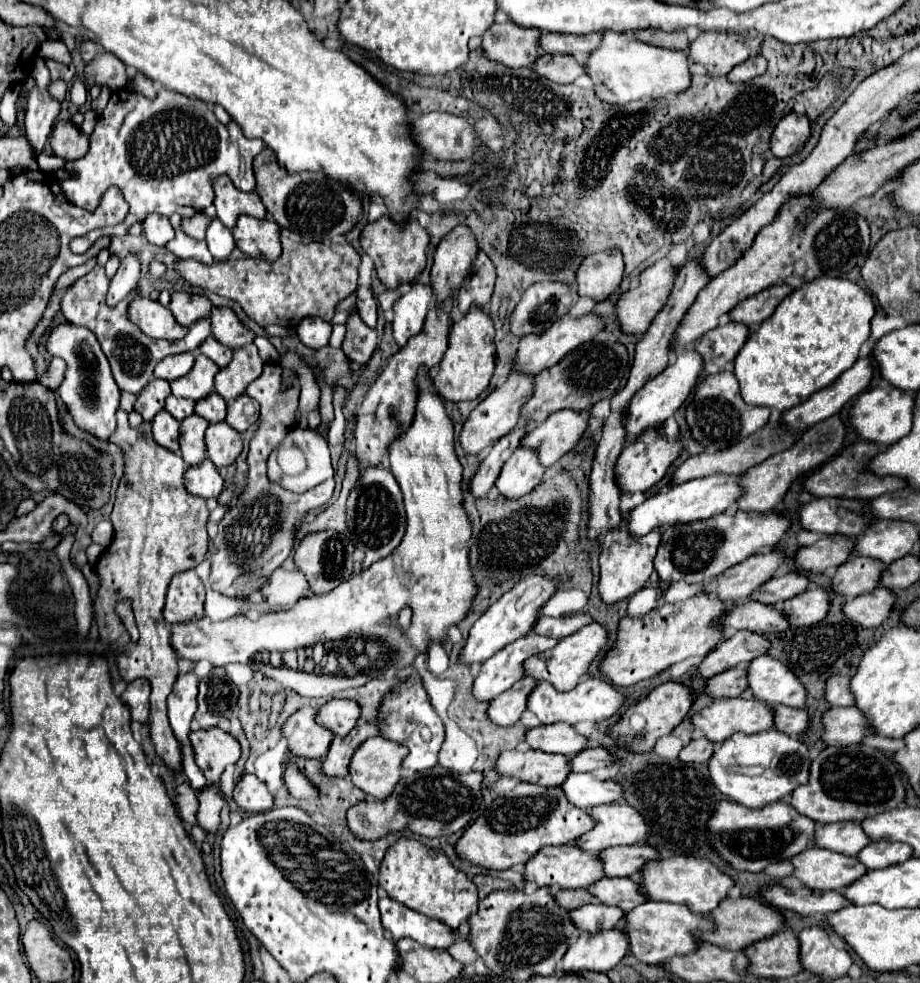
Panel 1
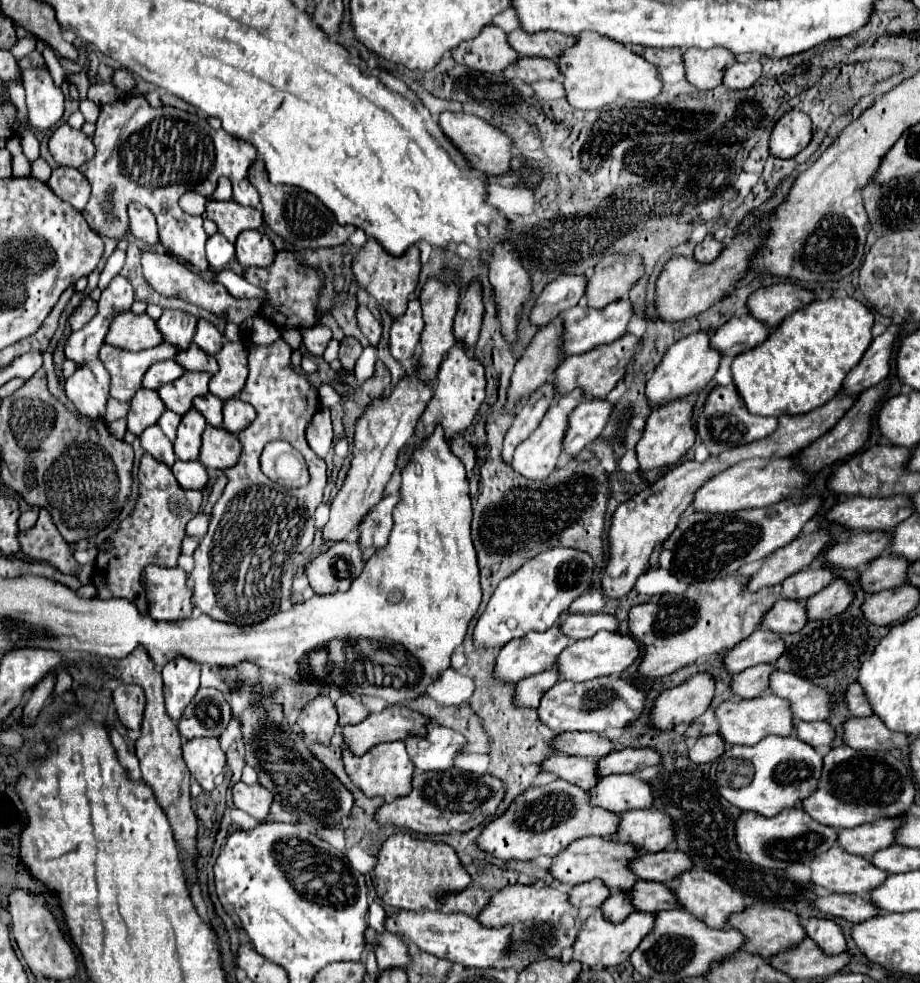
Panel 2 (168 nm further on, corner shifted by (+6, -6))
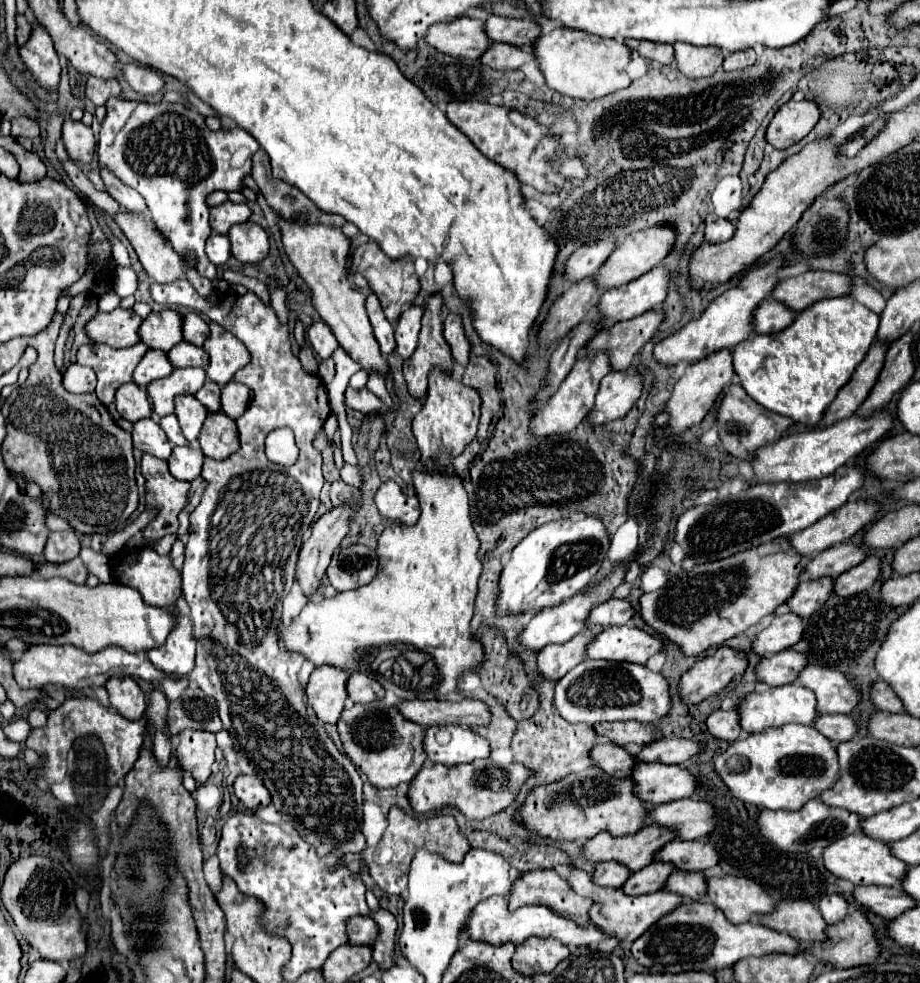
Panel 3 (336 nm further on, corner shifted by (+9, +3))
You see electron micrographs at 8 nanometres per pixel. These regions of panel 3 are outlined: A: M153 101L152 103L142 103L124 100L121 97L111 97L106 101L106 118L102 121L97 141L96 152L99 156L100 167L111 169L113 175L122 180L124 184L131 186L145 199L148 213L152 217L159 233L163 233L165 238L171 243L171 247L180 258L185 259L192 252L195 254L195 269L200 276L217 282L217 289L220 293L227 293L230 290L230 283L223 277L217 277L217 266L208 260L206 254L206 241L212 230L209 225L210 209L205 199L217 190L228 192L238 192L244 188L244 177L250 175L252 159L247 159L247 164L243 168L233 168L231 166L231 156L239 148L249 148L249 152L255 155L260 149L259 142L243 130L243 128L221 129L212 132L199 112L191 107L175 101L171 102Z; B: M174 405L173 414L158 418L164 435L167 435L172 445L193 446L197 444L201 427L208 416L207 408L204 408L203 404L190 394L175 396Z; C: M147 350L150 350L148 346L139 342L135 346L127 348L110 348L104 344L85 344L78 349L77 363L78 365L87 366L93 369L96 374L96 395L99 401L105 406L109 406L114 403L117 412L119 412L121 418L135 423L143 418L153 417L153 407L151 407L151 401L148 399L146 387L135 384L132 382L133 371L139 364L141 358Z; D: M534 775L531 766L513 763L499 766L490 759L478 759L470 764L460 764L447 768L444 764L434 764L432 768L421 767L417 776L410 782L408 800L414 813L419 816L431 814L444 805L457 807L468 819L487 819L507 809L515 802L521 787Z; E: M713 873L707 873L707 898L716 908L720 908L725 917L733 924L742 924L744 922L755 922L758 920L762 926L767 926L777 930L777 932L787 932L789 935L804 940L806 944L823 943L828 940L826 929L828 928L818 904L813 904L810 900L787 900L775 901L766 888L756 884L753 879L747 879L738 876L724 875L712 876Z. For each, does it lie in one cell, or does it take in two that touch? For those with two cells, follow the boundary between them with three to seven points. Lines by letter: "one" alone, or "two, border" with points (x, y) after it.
A: one
B: two, border (174, 413), (182, 433), (193, 444)
C: two, border (131, 381), (124, 383), (114, 393), (114, 402)
D: one
E: two, border (778, 902), (771, 912), (761, 914), (757, 919)

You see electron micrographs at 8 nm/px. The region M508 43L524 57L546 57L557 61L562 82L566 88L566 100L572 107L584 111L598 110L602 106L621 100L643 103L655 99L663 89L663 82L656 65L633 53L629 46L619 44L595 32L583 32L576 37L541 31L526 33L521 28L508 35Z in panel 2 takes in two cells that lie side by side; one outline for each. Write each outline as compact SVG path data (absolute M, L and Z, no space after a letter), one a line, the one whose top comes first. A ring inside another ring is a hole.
M521 28L514 29L508 35L508 43L524 57L546 57L558 61L561 53L574 46L575 37L555 31L526 33Z
M583 32L575 37L577 42L574 46L564 50L557 61L562 82L566 88L566 100L572 107L584 111L598 110L602 106L614 104L621 100L629 100L643 103L655 99L663 89L663 82L656 65L646 61L641 55L633 53L629 46L619 44L618 41L610 40L606 36L599 36L595 32Z

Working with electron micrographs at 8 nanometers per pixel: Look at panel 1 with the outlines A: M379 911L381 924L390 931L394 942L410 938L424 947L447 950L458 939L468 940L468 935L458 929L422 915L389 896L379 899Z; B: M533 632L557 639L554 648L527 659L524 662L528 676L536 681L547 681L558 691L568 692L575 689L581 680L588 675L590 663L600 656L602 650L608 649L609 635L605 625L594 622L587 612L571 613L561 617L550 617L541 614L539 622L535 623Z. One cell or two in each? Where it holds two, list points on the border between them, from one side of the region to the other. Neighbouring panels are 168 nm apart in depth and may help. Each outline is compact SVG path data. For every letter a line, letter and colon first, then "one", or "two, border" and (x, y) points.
A: one
B: two, border (593, 622), (581, 626), (574, 633), (558, 640)

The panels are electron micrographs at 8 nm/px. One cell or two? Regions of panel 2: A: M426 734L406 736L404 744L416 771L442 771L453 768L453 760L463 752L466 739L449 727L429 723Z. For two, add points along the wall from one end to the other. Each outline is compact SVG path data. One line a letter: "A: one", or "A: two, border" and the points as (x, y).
A: one

